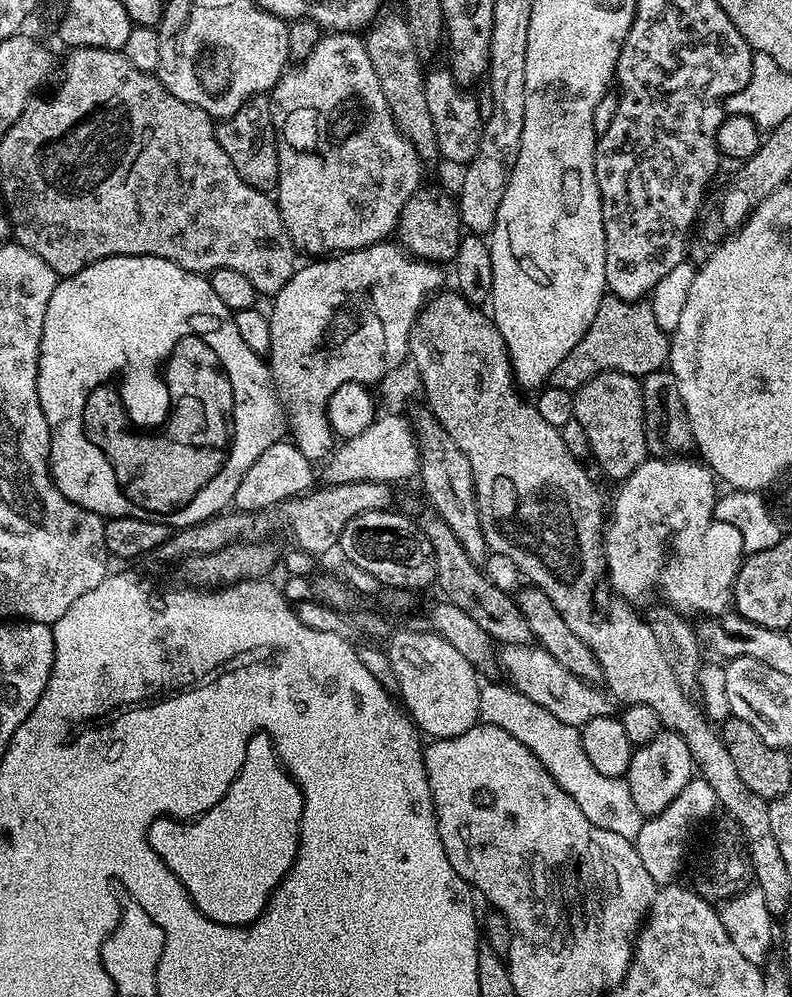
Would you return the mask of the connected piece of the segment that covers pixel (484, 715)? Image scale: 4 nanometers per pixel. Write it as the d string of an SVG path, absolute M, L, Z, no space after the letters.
M502 682L481 685L478 710L481 723L496 725L499 729L506 730L508 734L512 734L524 746L531 749L542 762L544 769L574 798L578 808L590 822L618 834L619 837L633 842L636 840L644 817L634 804L627 779L607 778L591 765L586 750L582 748L580 729L562 722L545 707L530 702L521 692Z

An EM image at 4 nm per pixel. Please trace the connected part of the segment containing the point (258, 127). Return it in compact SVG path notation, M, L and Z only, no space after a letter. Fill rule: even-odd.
M267 95L252 96L232 116L225 116L216 124L218 146L226 150L234 170L242 174L242 182L258 190L268 192L275 189L280 173L280 153L278 149L278 124L274 119L274 104Z

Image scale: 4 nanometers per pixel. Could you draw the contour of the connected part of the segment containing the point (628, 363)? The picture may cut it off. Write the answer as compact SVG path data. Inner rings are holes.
M605 295L604 301L598 306L598 314L594 314L594 322L590 322L590 330L554 366L548 375L548 384L575 393L590 378L603 372L621 372L627 376L643 378L652 372L659 372L668 364L670 336L660 329L660 320L652 313L648 302L623 300L617 296Z

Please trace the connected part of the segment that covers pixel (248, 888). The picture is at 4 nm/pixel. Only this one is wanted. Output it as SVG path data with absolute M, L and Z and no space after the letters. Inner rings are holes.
M258 732L252 736L250 742L246 746L246 754L240 762L240 772L234 778L234 782L230 786L230 790L226 790L226 794L220 799L214 807L208 812L203 812L201 816L189 819L187 822L175 819L171 816L160 816L157 820L160 824L164 824L164 852L159 852L158 858L162 858L162 862L168 860L168 852L172 852L172 848L168 848L168 844L184 844L184 848L190 848L188 844L192 844L192 890L188 896L200 898L200 904L196 908L199 909L204 916L211 918L222 925L234 925L236 927L244 927L252 924L264 912L265 906L268 904L269 897L272 896L273 890L281 883L286 873L292 868L293 862L296 860L297 851L300 849L300 824L302 816L302 806L304 805L304 796L301 794L300 787L297 786L295 780L288 773L288 769L280 763L273 746L272 738L268 733Z

